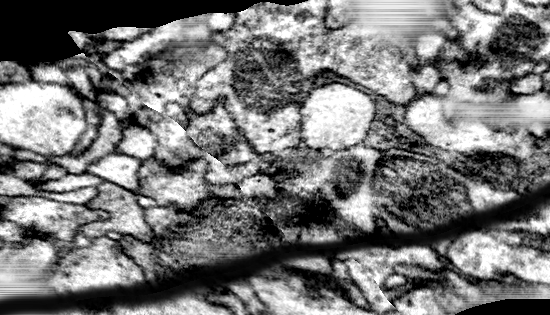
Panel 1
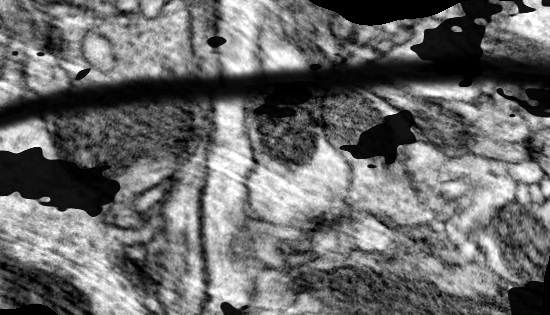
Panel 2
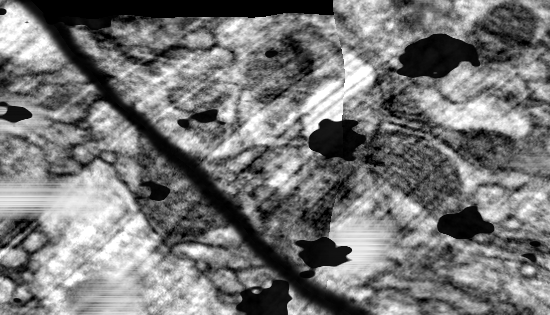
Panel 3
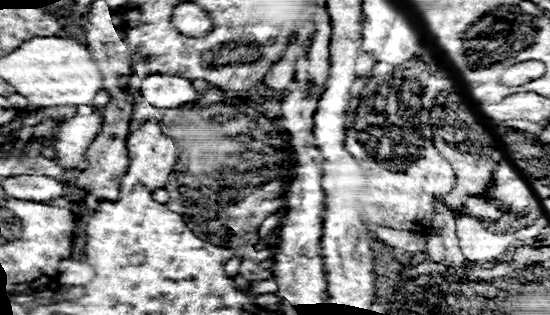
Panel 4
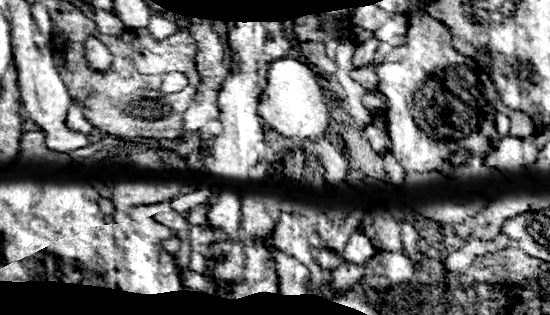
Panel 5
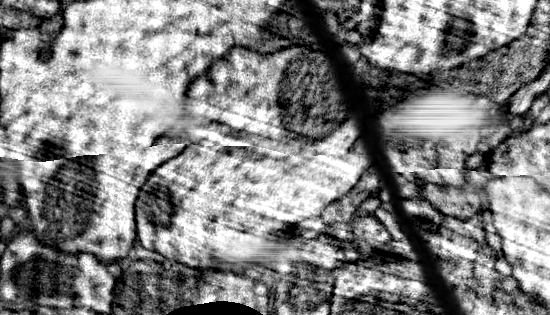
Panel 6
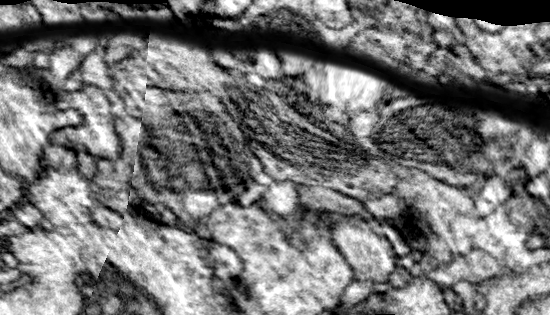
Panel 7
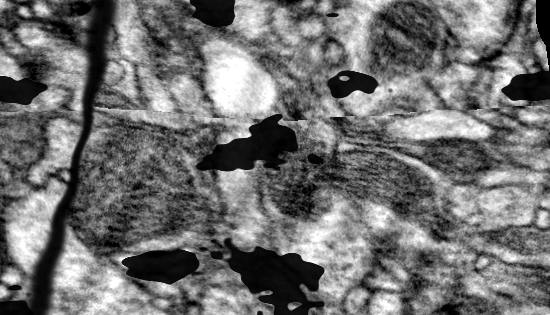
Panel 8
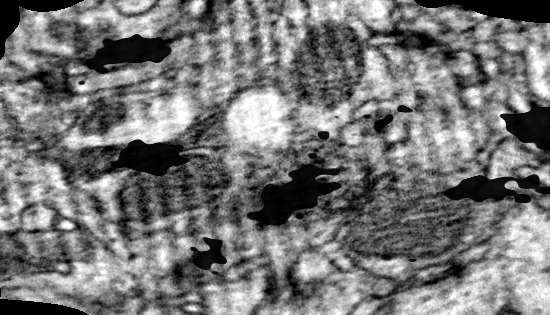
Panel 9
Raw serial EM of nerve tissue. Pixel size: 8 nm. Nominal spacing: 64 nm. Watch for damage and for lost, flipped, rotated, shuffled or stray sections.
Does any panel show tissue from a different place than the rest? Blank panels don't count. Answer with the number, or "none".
6

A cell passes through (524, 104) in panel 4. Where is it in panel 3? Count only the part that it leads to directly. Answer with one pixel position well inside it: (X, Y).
(488, 111)

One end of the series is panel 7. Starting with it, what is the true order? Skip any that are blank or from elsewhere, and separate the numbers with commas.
7, 9, 1, 3, 8, 5, 2, 4

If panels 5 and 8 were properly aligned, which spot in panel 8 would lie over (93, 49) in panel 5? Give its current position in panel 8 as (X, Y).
(69, 59)

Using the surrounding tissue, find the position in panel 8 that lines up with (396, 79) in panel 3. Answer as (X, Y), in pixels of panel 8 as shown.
(298, 90)

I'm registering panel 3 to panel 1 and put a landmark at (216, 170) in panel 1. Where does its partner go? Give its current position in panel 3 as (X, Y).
(189, 132)

